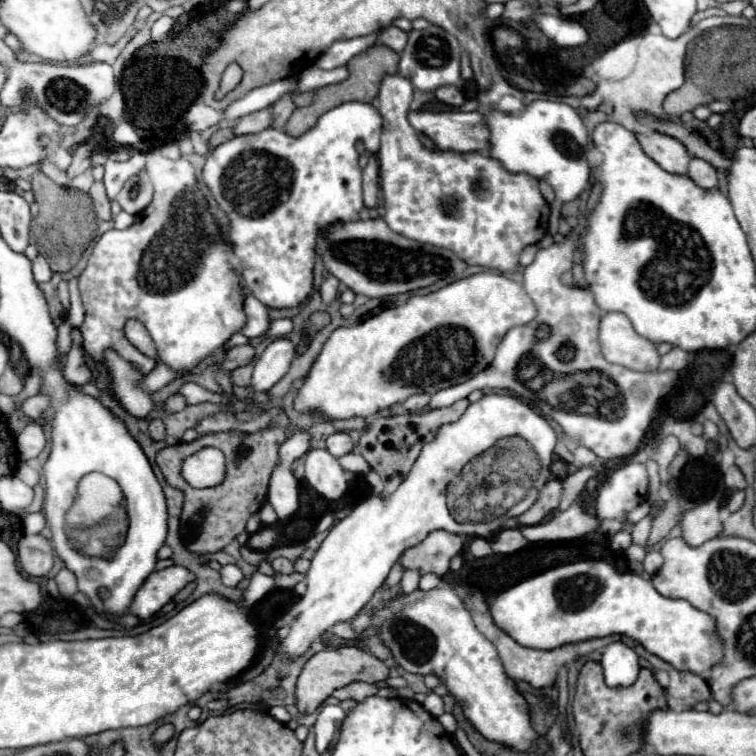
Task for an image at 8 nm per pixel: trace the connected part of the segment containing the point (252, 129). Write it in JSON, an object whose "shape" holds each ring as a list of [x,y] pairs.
{"shape":[[[262,109],[250,115],[244,115],[238,119],[238,125],[234,127],[234,135],[248,135],[248,133],[260,133],[262,129],[270,127],[272,113],[270,109]]]}

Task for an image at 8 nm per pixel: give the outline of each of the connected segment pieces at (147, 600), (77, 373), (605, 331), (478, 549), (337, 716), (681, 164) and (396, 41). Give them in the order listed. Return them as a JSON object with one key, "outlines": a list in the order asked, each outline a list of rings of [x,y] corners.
{"outlines":[[[[176,565],[150,573],[142,583],[142,587],[136,591],[128,613],[138,615],[142,619],[152,617],[190,581],[194,581],[194,575],[188,569]]],[[[74,327],[72,329],[72,347],[68,351],[68,359],[64,365],[64,375],[70,383],[86,385],[92,381],[92,371],[86,365],[84,349],[82,349],[82,333]]],[[[606,313],[600,319],[598,341],[610,363],[632,371],[656,371],[660,363],[656,345],[638,335],[624,313]]],[[[474,537],[472,541],[470,541],[470,545],[468,545],[468,551],[474,555],[474,557],[488,557],[488,555],[492,555],[492,549],[488,547],[488,541],[484,539],[484,537]]],[[[324,705],[318,713],[318,719],[314,723],[314,733],[316,733],[316,749],[318,753],[324,753],[336,733],[336,729],[340,727],[340,723],[344,721],[346,713],[340,705]]],[[[636,133],[636,139],[640,141],[644,153],[652,157],[660,167],[672,173],[688,173],[690,155],[686,147],[664,133]]],[[[388,27],[388,29],[384,29],[384,31],[380,33],[380,37],[378,37],[376,43],[388,45],[388,47],[394,49],[394,51],[402,51],[404,45],[406,45],[406,37],[408,37],[406,31],[402,31],[402,29],[398,29],[398,27]]]]}

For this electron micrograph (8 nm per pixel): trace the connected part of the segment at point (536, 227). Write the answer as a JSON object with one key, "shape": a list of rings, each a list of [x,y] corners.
{"shape":[[[390,73],[390,75],[384,75],[382,79],[382,85],[380,85],[380,95],[378,95],[378,103],[380,103],[380,113],[384,115],[384,135],[382,135],[382,147],[378,151],[378,161],[380,161],[380,181],[382,181],[382,195],[384,195],[384,209],[386,209],[386,215],[384,215],[384,221],[388,223],[388,227],[408,239],[416,239],[418,243],[428,243],[428,245],[434,245],[434,247],[444,247],[444,249],[450,249],[454,251],[466,265],[482,265],[482,267],[488,267],[488,269],[498,269],[502,273],[512,273],[520,267],[518,263],[518,257],[522,253],[522,249],[526,245],[534,245],[538,243],[544,235],[546,235],[546,225],[548,225],[548,215],[550,215],[550,207],[546,203],[546,199],[542,197],[540,189],[538,189],[538,179],[532,179],[530,175],[524,175],[524,173],[508,173],[500,167],[500,163],[496,163],[496,159],[488,157],[488,155],[482,155],[482,153],[454,153],[454,151],[430,151],[426,149],[420,139],[418,139],[418,133],[412,131],[412,125],[408,123],[406,119],[406,113],[408,113],[408,107],[410,107],[410,101],[412,101],[412,95],[414,95],[414,87],[410,83],[410,79],[402,77],[400,73]]]}

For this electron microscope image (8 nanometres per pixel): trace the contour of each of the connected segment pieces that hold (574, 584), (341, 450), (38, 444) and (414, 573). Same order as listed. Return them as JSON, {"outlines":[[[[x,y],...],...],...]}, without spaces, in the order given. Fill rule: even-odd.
{"outlines":[[[[576,561],[568,565],[554,567],[550,571],[544,571],[536,577],[530,577],[522,583],[516,583],[494,597],[488,599],[490,615],[498,629],[508,633],[512,639],[516,639],[524,647],[532,649],[552,649],[560,647],[564,643],[572,641],[584,641],[594,637],[606,637],[612,633],[628,635],[634,641],[642,643],[650,653],[662,657],[678,671],[690,671],[700,673],[724,657],[722,639],[716,629],[716,621],[712,615],[692,607],[684,599],[668,599],[662,597],[648,579],[636,573],[618,573],[610,563],[606,561]]],[[[334,433],[326,439],[326,449],[334,455],[334,457],[342,457],[346,453],[350,453],[354,449],[354,443],[350,439],[348,433]]],[[[30,421],[20,433],[16,433],[16,447],[22,461],[36,457],[46,445],[46,437],[42,427],[36,421]]],[[[406,569],[404,577],[402,577],[402,593],[412,593],[418,587],[420,581],[420,571],[418,569]]]]}

